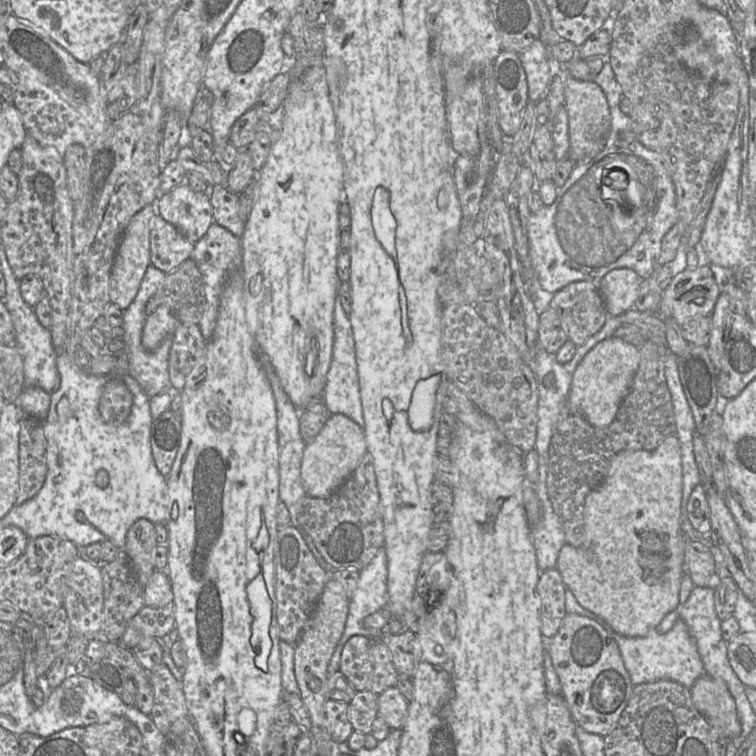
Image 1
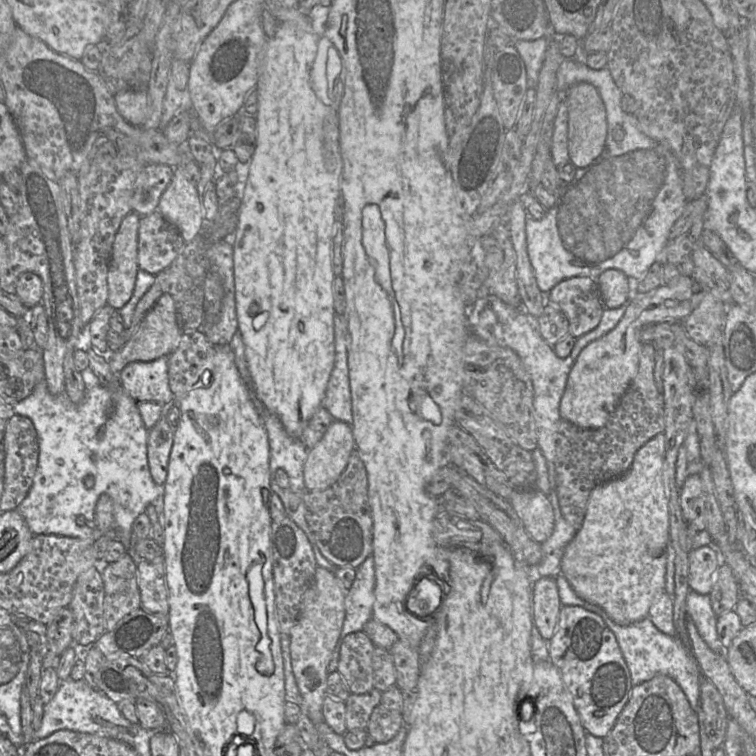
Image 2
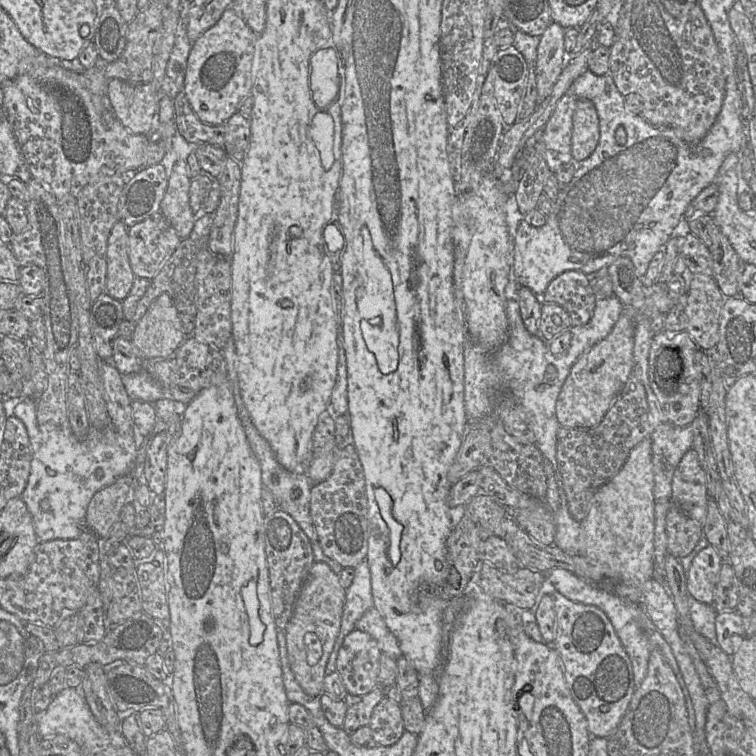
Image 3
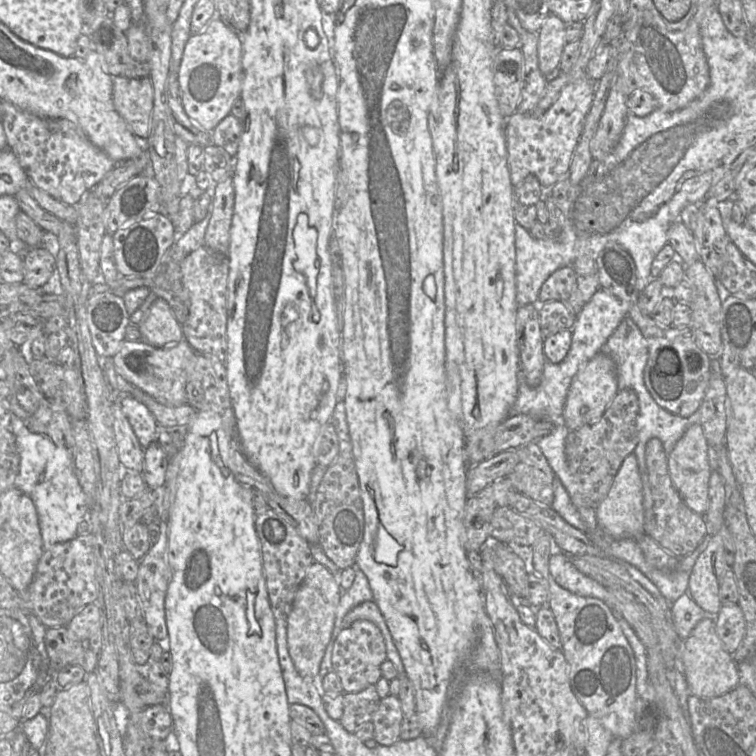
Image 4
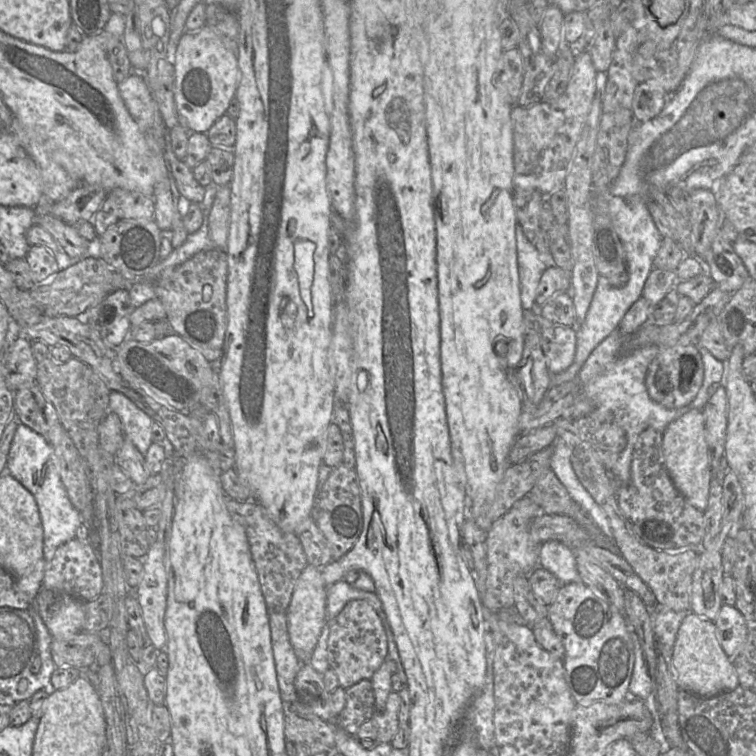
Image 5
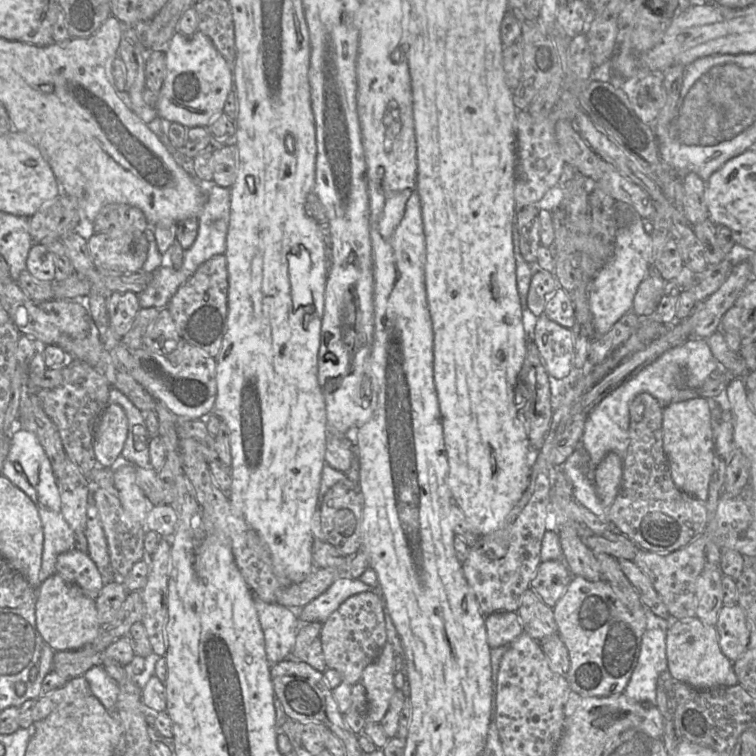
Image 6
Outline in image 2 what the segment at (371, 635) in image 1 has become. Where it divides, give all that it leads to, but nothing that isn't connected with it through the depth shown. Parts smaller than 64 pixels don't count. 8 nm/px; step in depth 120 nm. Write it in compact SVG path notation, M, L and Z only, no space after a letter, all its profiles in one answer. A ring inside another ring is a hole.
M370 555L356 568L355 580L346 592L345 619L332 659L328 665L328 674L337 671L344 638L348 634L362 631L365 624L373 617L375 583L374 558Z

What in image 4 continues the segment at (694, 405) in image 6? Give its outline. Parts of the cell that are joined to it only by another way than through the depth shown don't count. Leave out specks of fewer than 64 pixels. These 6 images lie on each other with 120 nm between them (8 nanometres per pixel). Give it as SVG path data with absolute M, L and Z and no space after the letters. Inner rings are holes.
M696 423L688 427L667 456L667 464L671 482L684 504L693 512L704 516L709 505L711 469L707 457L707 442L701 424Z

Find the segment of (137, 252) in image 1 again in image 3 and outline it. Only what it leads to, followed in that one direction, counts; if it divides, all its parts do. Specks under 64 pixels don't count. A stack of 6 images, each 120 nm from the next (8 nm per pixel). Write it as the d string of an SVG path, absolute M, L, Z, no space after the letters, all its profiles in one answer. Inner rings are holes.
M118 221L112 228L107 244L106 294L123 301L136 278L129 261L128 228Z

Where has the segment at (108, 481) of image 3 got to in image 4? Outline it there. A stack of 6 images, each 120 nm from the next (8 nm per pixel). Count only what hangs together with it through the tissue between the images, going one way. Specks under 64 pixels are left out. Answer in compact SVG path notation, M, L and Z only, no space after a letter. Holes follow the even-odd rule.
M13 413L9 430L16 437L21 459L15 487L27 494L36 507L43 550L74 539L78 536L78 525L89 512L89 500L75 474L72 456L58 448L47 435L31 432L26 422Z

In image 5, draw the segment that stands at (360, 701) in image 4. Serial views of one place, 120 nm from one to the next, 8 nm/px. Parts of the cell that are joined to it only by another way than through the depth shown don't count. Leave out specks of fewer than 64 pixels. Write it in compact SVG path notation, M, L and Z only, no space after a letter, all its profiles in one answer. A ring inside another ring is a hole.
M361 680L346 689L346 705L336 719L336 725L349 735L356 735L360 726L373 718L375 696L370 680Z

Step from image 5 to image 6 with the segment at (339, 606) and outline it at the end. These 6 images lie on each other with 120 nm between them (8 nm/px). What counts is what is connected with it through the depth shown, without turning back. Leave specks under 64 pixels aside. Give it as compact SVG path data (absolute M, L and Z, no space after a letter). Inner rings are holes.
M339 578L325 592L298 610L298 619L300 623L324 623L349 597L374 590L377 591L377 587L371 587L359 578Z

